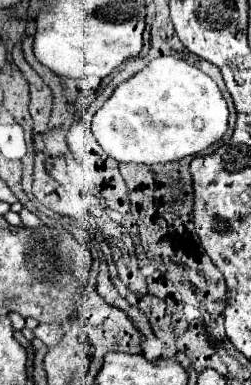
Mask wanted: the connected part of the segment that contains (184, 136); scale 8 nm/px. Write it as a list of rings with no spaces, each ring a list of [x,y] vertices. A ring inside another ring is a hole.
[[[158,57],[150,61],[140,73],[120,83],[112,97],[96,111],[92,121],[92,133],[100,147],[118,163],[170,163],[188,155],[198,155],[216,141],[228,129],[228,107],[218,85],[202,73],[198,67],[178,57]]]

